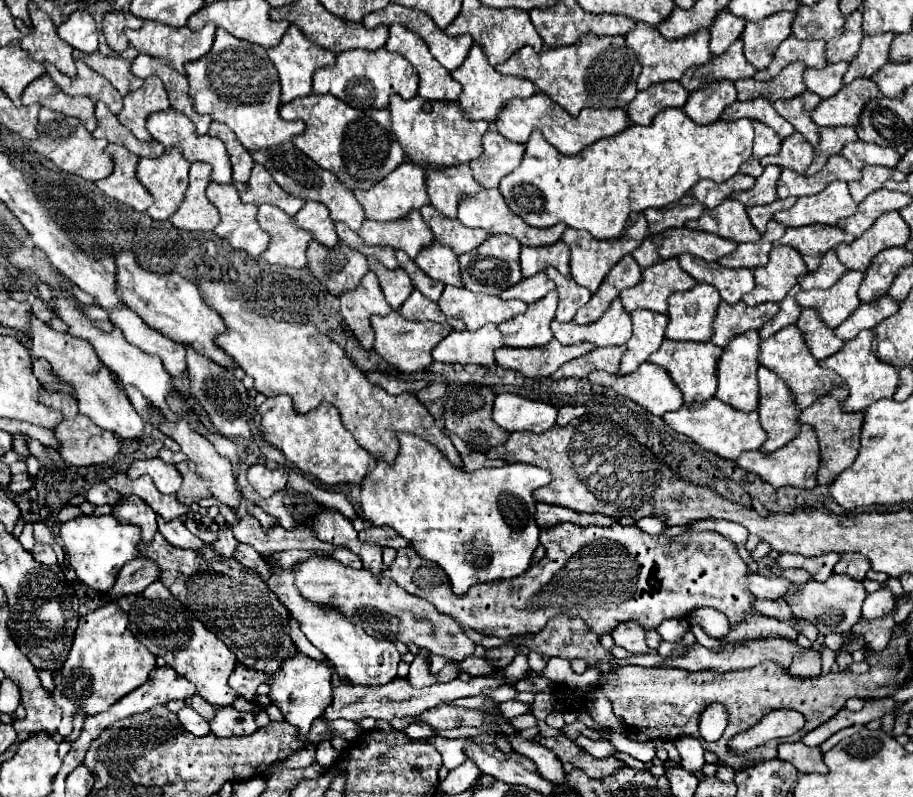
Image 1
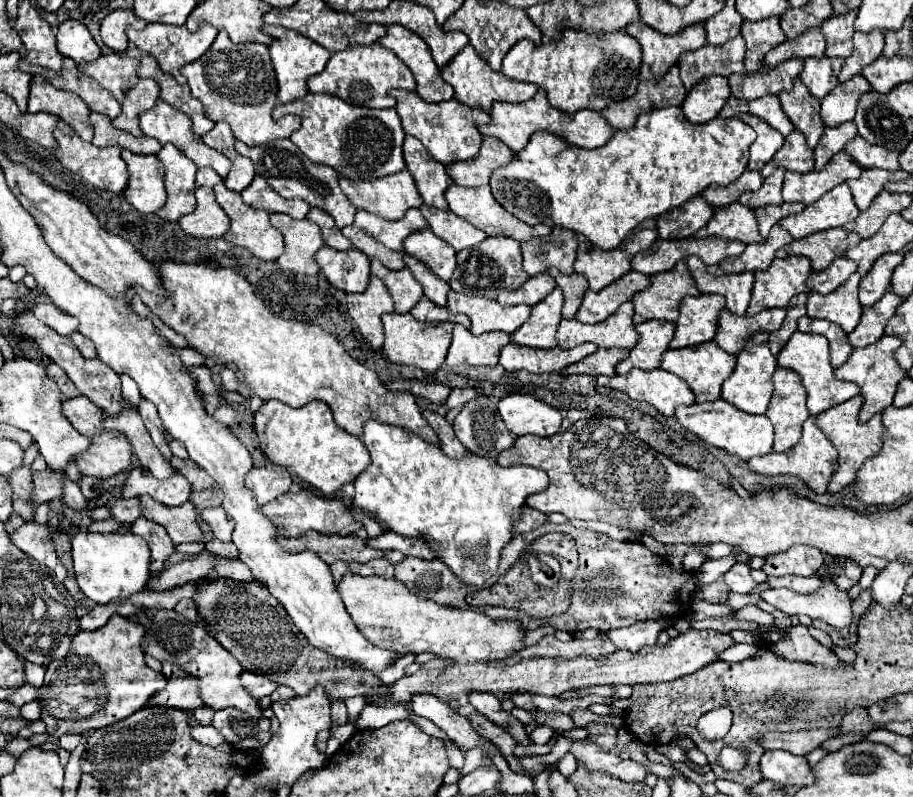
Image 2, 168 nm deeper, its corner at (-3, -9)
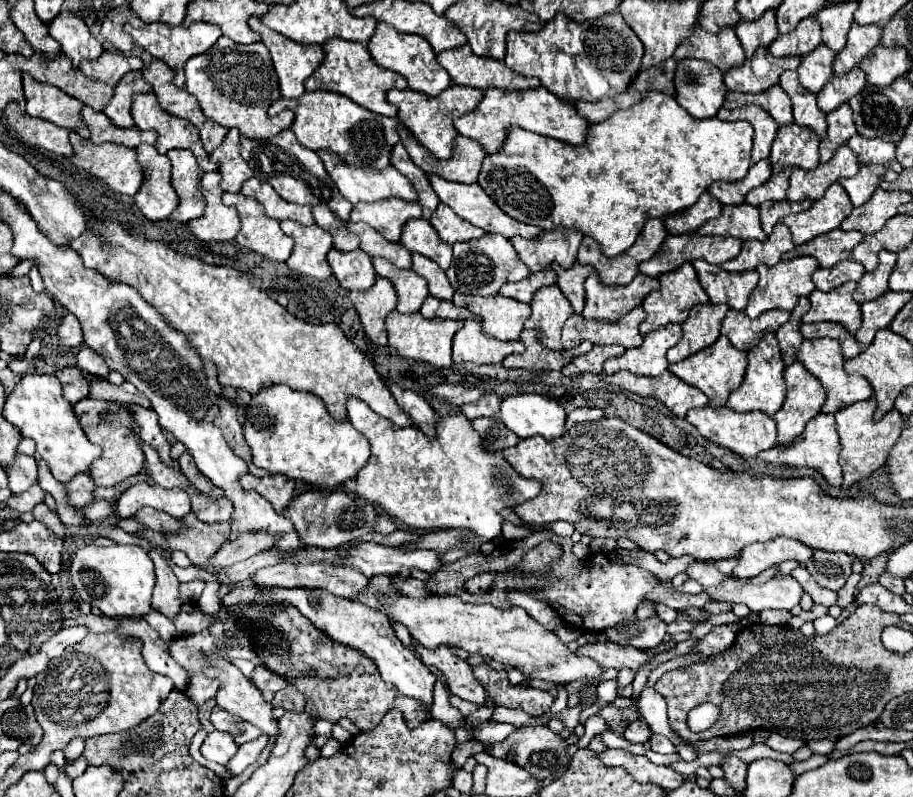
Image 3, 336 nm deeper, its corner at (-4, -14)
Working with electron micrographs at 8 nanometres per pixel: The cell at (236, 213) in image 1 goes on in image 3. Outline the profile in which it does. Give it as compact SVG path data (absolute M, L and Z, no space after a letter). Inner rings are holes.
M224 194L222 200L224 204L234 206L240 214L242 228L236 236L236 242L240 246L250 248L276 262L288 260L294 248L294 240L282 232L278 220L264 214L264 208L260 208L254 198L248 198L244 194Z

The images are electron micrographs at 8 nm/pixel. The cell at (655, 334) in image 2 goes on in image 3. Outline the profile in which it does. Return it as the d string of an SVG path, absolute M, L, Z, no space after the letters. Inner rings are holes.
M666 324L644 336L644 344L638 348L626 350L622 356L610 358L604 362L604 372L614 374L618 370L632 370L640 376L660 376L668 368L666 352L676 346L682 338L680 324Z

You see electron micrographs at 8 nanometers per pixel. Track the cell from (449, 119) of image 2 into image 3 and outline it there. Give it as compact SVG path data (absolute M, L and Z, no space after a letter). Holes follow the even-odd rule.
M452 84L438 98L428 98L428 94L420 94L420 92L414 92L414 90L390 90L386 94L386 98L394 106L398 106L398 118L414 134L414 138L426 150L430 150L434 156L444 160L444 158L452 156L452 142L458 136L458 132L454 128L454 120L458 120L466 112L472 112L478 106L478 102L482 100L482 94L484 94L482 90L476 90L472 86Z

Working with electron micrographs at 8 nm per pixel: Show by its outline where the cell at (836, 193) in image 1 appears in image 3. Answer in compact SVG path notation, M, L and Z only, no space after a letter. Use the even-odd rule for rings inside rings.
M836 182L808 210L784 216L782 222L792 230L794 244L804 244L824 232L836 230L852 208L846 190Z

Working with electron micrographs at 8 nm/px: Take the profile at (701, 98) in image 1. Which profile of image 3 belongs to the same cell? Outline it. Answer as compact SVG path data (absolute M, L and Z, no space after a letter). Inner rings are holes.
M688 60L678 62L674 72L676 100L692 118L710 118L722 108L726 86L722 72L710 62Z

